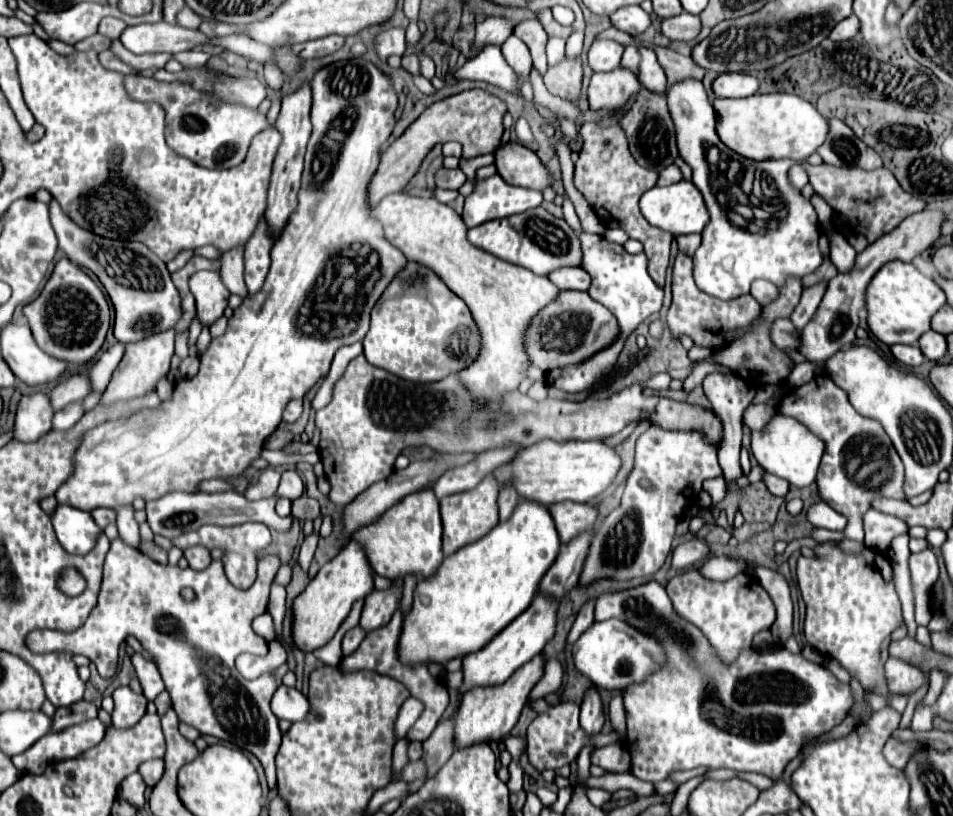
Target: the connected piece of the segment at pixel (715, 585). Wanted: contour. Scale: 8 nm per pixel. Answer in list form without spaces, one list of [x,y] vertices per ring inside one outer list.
[[[690,570],[674,576],[666,588],[674,610],[708,636],[724,662],[732,662],[742,648],[752,646],[752,638],[760,630],[770,628],[776,620],[776,610],[770,596],[754,576],[744,572],[726,582],[712,582],[702,578],[696,570]]]

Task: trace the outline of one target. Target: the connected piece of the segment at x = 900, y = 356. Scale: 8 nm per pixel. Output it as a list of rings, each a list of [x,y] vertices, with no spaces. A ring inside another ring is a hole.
[[[894,344],[892,354],[896,356],[896,360],[900,360],[906,366],[920,366],[924,362],[924,354],[918,346],[904,346],[904,344]]]

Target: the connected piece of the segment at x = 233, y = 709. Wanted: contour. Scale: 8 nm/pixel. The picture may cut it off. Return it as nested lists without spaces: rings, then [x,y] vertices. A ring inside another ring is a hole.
[[[116,536],[110,544],[110,550],[104,560],[104,578],[98,594],[98,602],[92,608],[88,620],[72,632],[60,632],[60,630],[34,630],[28,634],[28,648],[32,652],[68,652],[68,654],[82,654],[90,662],[96,664],[102,678],[112,678],[116,674],[116,658],[118,658],[118,646],[128,638],[134,636],[140,640],[140,644],[154,654],[156,666],[160,670],[160,676],[166,684],[166,690],[172,698],[172,708],[178,714],[178,720],[194,726],[200,730],[200,734],[216,736],[220,740],[230,740],[242,750],[252,752],[260,764],[266,770],[266,778],[270,788],[276,786],[276,768],[274,758],[280,748],[280,728],[278,720],[270,710],[270,700],[274,692],[278,690],[276,672],[266,672],[264,676],[256,680],[244,680],[240,672],[234,666],[234,660],[244,654],[256,654],[266,656],[268,654],[268,642],[258,636],[252,630],[252,620],[266,612],[268,608],[268,592],[270,584],[280,568],[280,560],[276,556],[266,556],[258,560],[258,578],[248,590],[232,588],[228,578],[224,576],[224,568],[220,560],[214,560],[206,570],[196,572],[192,568],[180,568],[170,564],[158,564],[150,560],[148,556],[140,554],[136,548],[128,546],[120,536]],[[182,588],[194,588],[196,598],[194,602],[184,602],[180,596]],[[206,656],[212,658],[212,676],[210,676],[210,694],[208,694],[208,676],[202,674],[202,662],[206,662]]]

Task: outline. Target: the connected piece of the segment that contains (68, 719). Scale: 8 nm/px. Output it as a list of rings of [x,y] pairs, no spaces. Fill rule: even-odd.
[[[80,700],[78,704],[66,706],[66,708],[56,708],[56,714],[52,718],[52,732],[60,732],[70,728],[72,724],[82,724],[86,720],[92,720],[98,716],[98,708],[86,700]]]

